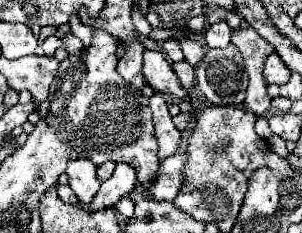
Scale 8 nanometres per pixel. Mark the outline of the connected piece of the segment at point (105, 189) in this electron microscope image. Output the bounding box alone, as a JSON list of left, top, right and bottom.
[85,163,137,213]

